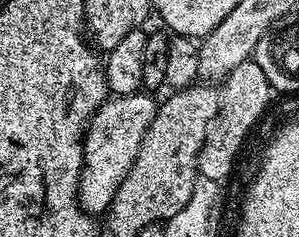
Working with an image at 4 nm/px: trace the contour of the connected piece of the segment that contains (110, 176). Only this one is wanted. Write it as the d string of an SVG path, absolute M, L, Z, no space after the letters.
M138 91L126 97L110 96L93 114L85 131L85 161L81 165L81 178L77 184L77 201L86 213L108 213L115 199L115 191L119 191L127 171L135 163L139 147L143 143L143 135L157 114L158 102L152 99L153 97L145 91Z

